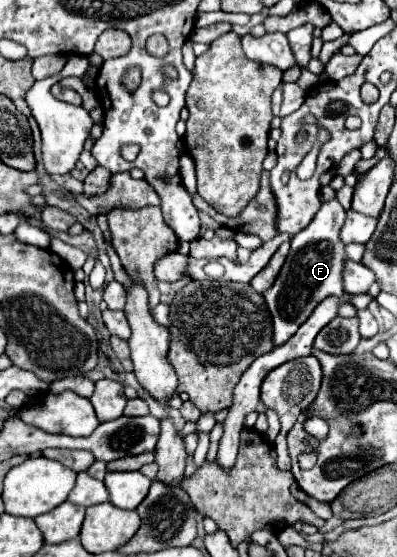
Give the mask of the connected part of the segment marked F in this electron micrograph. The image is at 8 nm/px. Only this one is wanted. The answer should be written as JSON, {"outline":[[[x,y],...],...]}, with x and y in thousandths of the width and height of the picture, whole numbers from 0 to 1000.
{"outline":[[[851,359],[816,363],[796,381],[791,395],[751,420],[736,424],[725,463],[680,521],[665,524],[670,549],[685,567],[685,618],[690,625],[720,618],[741,596],[776,575],[786,557],[821,535],[821,531],[861,531],[861,481],[872,470],[866,438],[856,431],[856,409],[866,402],[872,381],[851,366]]]}

